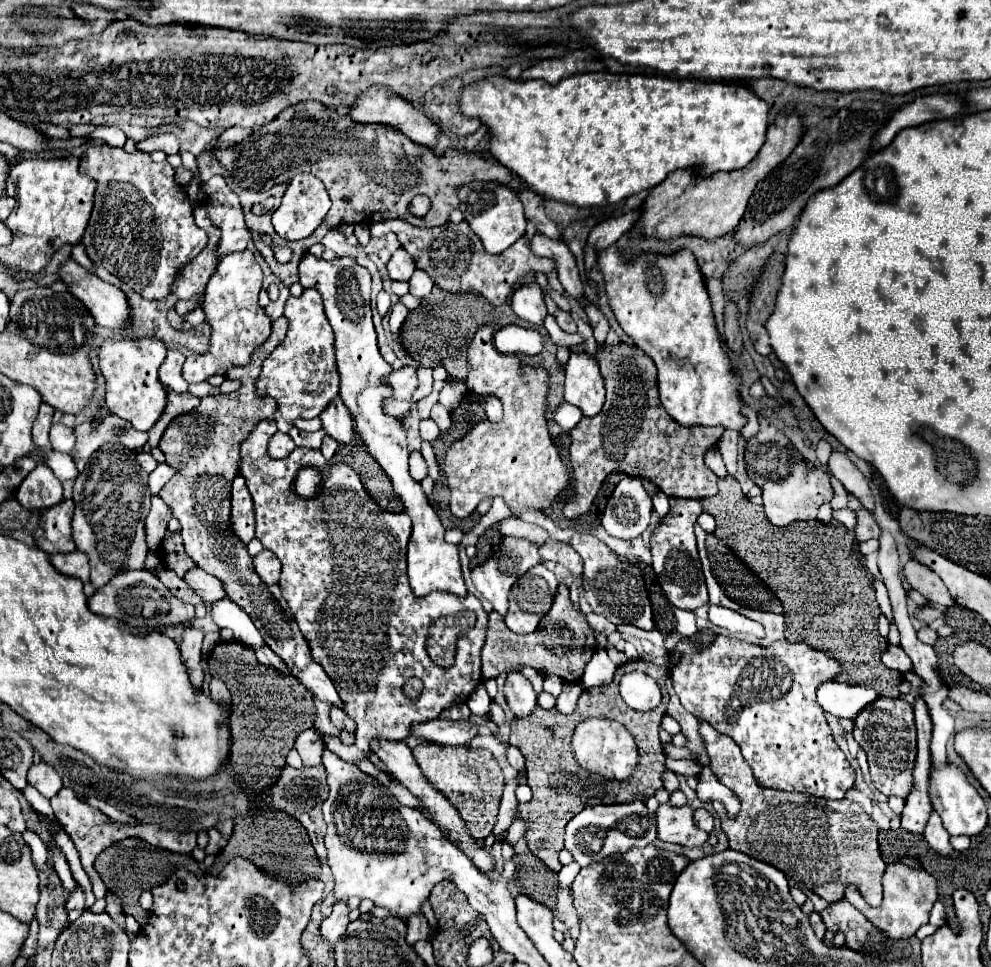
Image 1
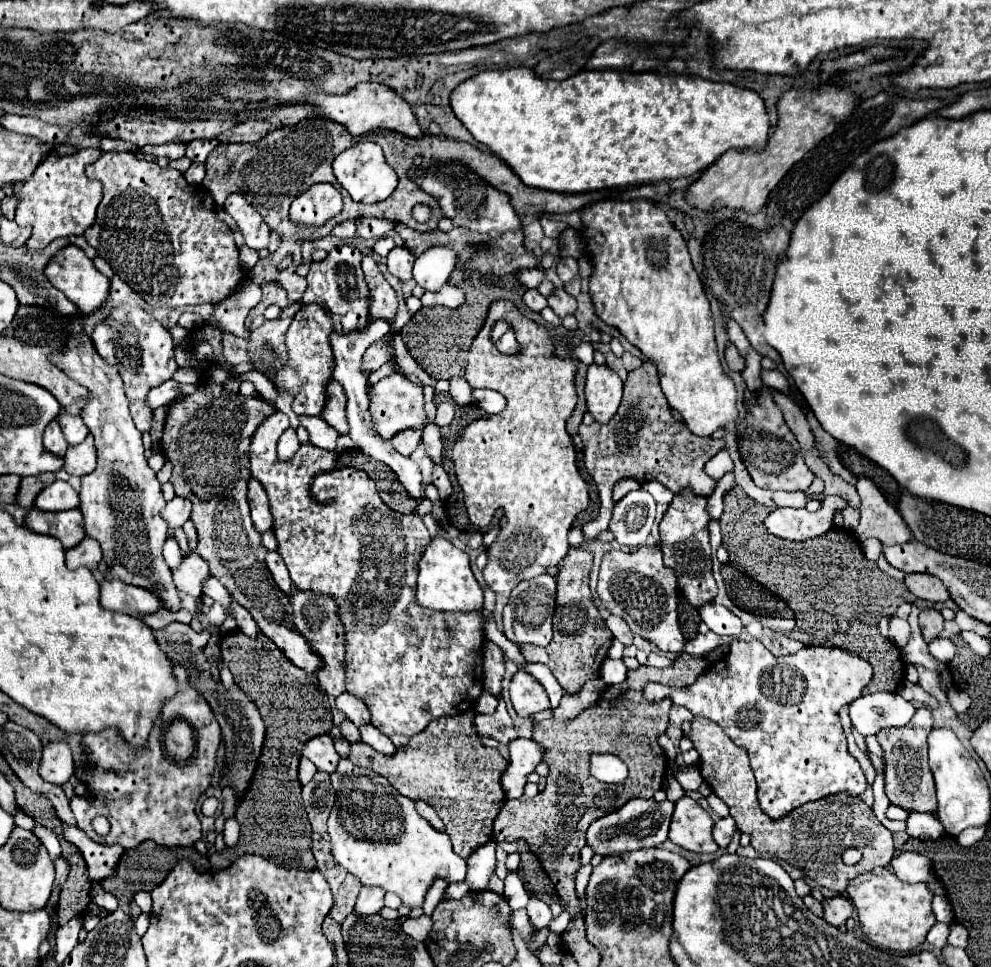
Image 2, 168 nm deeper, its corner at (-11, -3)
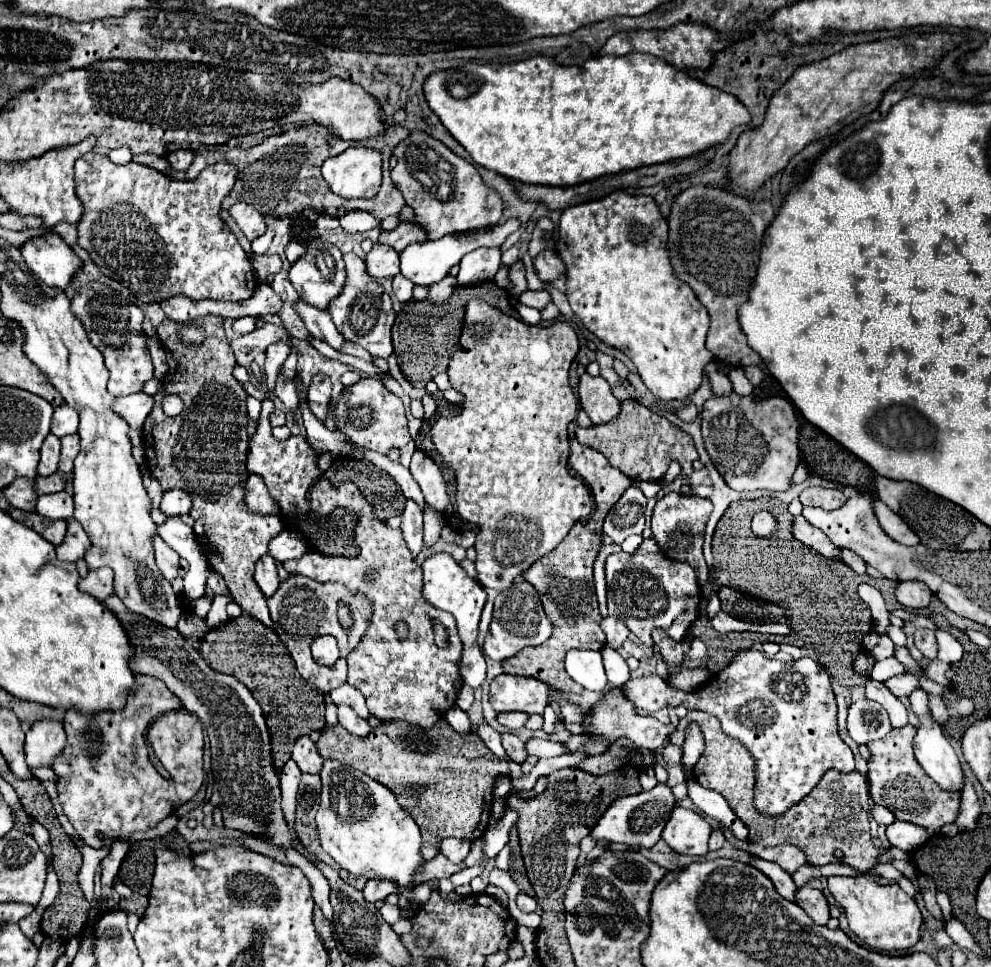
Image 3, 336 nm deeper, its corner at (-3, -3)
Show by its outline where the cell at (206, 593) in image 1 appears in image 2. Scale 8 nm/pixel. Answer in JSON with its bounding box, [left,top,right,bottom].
[173,553,211,599]

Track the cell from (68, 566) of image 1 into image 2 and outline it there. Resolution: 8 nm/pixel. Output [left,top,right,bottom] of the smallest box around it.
[67,537,101,571]

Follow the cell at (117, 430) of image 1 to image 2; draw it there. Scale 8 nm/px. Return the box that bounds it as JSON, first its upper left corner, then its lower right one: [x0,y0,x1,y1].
[65,435,95,475]

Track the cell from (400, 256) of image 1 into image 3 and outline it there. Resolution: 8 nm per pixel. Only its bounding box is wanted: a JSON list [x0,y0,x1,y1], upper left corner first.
[365,243,399,279]

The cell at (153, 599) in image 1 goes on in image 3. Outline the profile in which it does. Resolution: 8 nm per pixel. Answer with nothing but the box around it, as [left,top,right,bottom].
[79,567,113,601]

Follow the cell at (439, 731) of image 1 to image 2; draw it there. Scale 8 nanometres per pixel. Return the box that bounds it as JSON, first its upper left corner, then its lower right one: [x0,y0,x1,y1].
[473,699,517,743]

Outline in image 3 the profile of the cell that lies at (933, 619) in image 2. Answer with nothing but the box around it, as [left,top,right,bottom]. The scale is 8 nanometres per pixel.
[915,629,937,659]

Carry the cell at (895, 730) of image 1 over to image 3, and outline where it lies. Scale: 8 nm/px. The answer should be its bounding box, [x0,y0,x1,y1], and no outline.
[867,725,961,835]

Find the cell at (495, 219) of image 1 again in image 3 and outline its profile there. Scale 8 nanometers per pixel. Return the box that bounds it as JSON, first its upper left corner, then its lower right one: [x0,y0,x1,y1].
[391,129,503,241]

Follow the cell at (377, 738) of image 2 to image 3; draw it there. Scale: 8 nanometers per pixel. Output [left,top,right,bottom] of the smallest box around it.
[337,703,371,737]

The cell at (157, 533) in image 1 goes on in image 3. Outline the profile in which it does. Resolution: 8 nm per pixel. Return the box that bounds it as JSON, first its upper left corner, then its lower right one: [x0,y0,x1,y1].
[161,489,191,515]

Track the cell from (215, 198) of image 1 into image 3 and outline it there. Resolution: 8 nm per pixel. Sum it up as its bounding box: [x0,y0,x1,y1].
[229,203,267,241]

